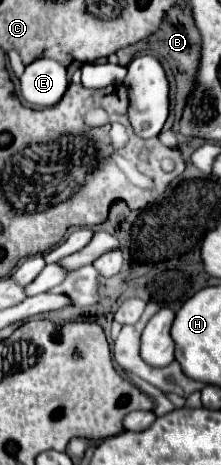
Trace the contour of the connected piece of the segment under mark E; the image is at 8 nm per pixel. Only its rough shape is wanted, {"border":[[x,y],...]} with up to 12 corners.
{"border":[[38,59],[20,77],[32,107],[56,105],[68,87],[66,67]]}

